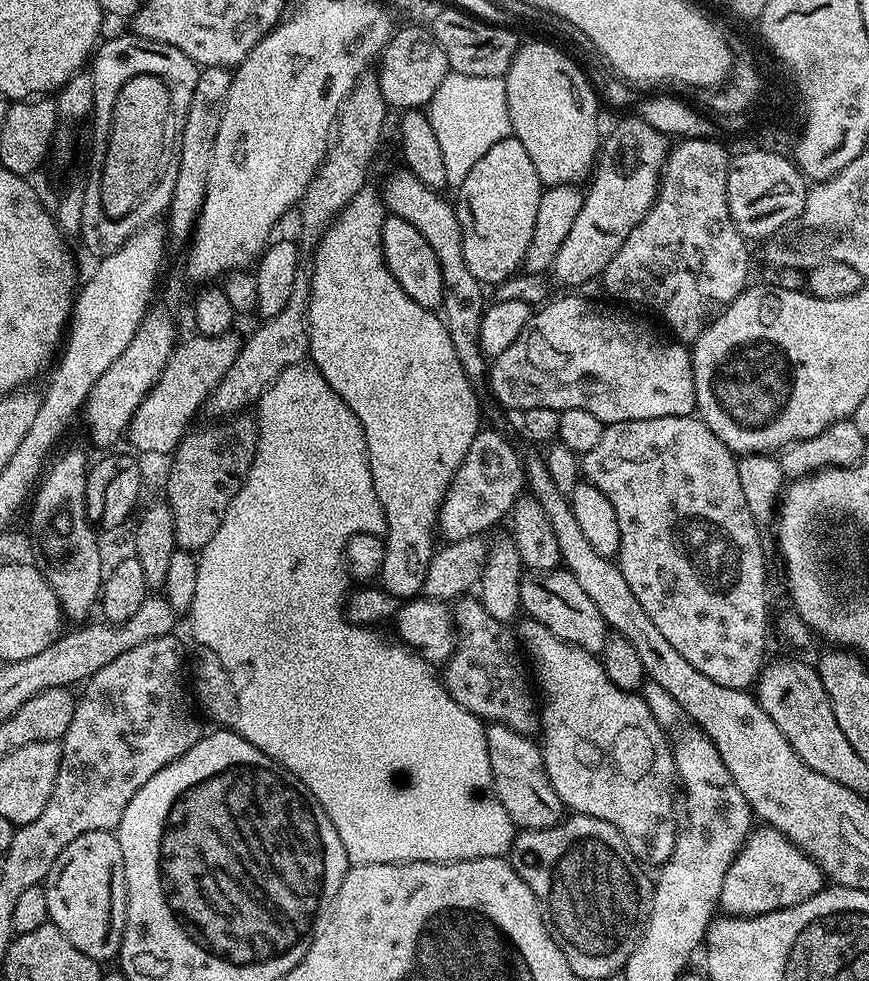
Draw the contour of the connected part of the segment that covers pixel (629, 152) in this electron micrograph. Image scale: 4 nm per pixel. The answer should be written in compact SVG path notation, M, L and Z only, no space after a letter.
M638 115L631 116L629 120L618 121L612 133L603 137L594 175L584 192L582 210L578 210L578 218L574 218L570 234L566 234L566 242L558 246L550 276L555 283L557 280L565 284L568 287L565 289L579 289L576 288L579 284L595 276L597 279L603 274L610 258L614 258L622 242L630 238L630 230L634 230L634 226L646 218L656 201L656 193L660 190L660 181L664 175L664 164L668 160L670 140Z

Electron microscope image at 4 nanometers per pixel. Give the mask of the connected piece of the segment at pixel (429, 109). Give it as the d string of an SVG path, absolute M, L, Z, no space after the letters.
M449 71L448 76L442 78L442 86L434 90L434 98L426 106L426 115L430 126L434 126L446 165L446 178L452 186L464 181L490 146L498 146L498 142L512 136L506 86L498 76L471 76Z

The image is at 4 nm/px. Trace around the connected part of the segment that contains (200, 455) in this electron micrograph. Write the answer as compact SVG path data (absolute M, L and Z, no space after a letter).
M237 414L219 422L208 422L205 428L197 432L189 431L184 436L174 452L171 453L172 465L168 468L168 497L166 503L172 511L174 518L174 538L177 549L193 554L199 553L200 549L214 538L218 526L222 526L222 518L226 518L226 510L238 494L238 490L244 484L246 474L254 462L256 453L256 421L251 415Z

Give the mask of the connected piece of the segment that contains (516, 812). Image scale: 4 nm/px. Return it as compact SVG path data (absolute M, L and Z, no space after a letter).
M492 722L486 728L486 750L490 754L492 786L496 797L517 829L552 828L555 824L565 819L566 809L564 803L558 798L558 794L546 774L544 769L544 753L541 745L533 737L523 736L514 730L510 730L504 724Z

